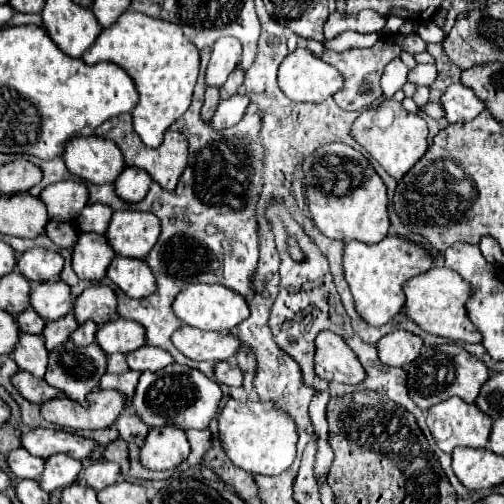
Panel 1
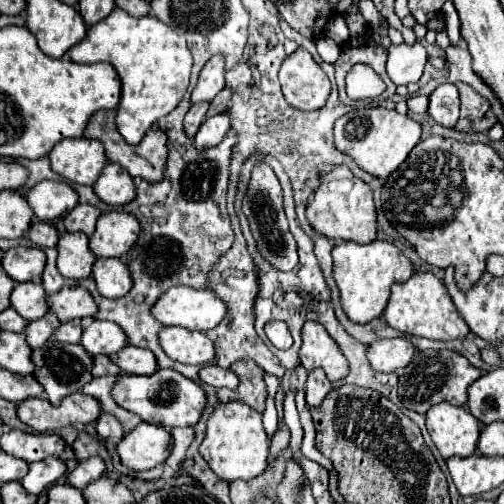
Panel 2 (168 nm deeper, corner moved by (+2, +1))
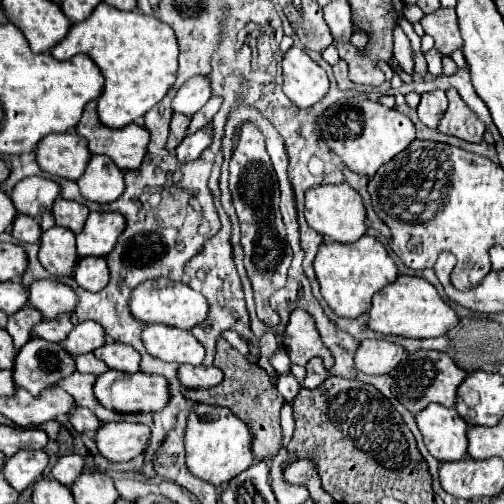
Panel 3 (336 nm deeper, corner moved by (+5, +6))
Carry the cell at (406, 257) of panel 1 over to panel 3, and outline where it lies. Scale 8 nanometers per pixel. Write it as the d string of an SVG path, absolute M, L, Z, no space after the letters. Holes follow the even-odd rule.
M363 234L357 242L351 244L323 242L315 256L313 268L323 300L337 316L343 318L357 318L365 314L371 306L373 294L397 278L397 266L393 258L387 254L383 244L369 234Z

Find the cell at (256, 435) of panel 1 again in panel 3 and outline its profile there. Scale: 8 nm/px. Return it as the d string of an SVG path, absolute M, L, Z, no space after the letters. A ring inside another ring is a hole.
M195 404L187 416L185 430L185 466L189 472L213 486L229 482L253 464L251 454L251 430L245 422L231 414L229 408Z

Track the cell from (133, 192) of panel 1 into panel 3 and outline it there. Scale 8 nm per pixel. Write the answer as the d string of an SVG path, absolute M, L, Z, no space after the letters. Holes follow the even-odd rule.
M91 156L77 184L81 196L97 204L113 202L125 190L123 172L107 156Z

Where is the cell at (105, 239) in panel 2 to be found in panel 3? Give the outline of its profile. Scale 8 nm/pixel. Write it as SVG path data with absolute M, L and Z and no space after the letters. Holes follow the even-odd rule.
M91 212L83 230L77 234L79 256L107 256L119 234L125 230L125 218L119 212Z

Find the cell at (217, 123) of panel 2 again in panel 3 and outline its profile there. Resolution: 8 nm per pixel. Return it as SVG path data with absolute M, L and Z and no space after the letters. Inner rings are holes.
M201 128L197 130L195 134L189 134L183 138L183 142L177 146L175 154L177 154L177 160L181 160L183 164L185 162L193 162L199 158L199 154L211 144L211 130L209 128Z

